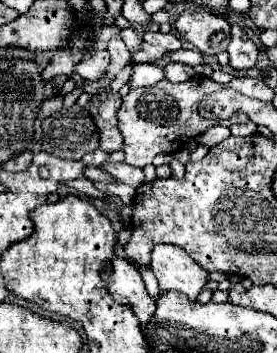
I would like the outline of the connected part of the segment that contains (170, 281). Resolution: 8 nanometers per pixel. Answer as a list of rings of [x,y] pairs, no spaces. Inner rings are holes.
[[[156,245],[150,269],[158,279],[160,291],[180,291],[188,299],[196,299],[208,283],[208,271],[176,245]]]

